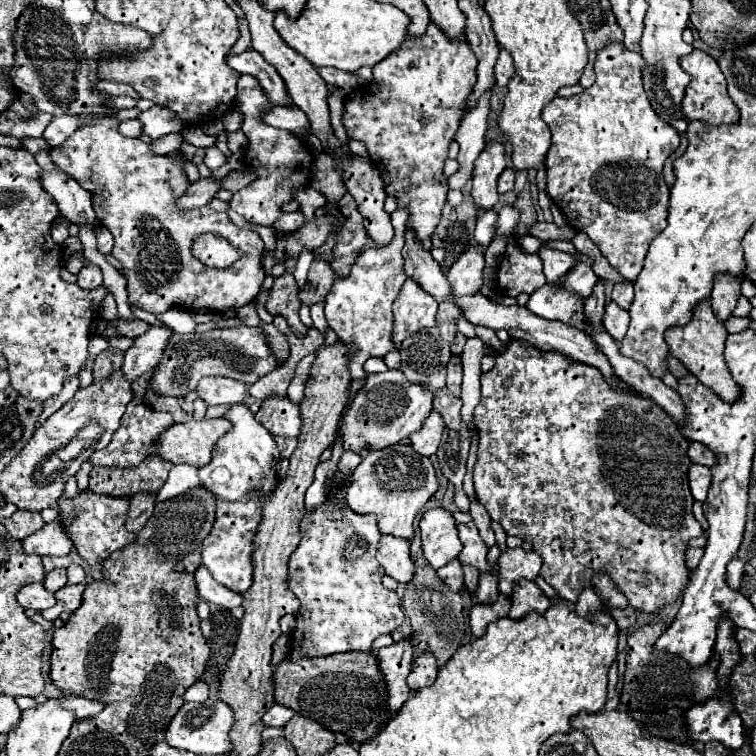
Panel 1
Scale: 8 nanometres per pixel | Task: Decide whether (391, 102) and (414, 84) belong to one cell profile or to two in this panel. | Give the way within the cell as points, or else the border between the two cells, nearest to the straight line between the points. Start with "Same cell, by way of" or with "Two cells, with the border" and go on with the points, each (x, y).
Same cell, by way of (401, 90)

